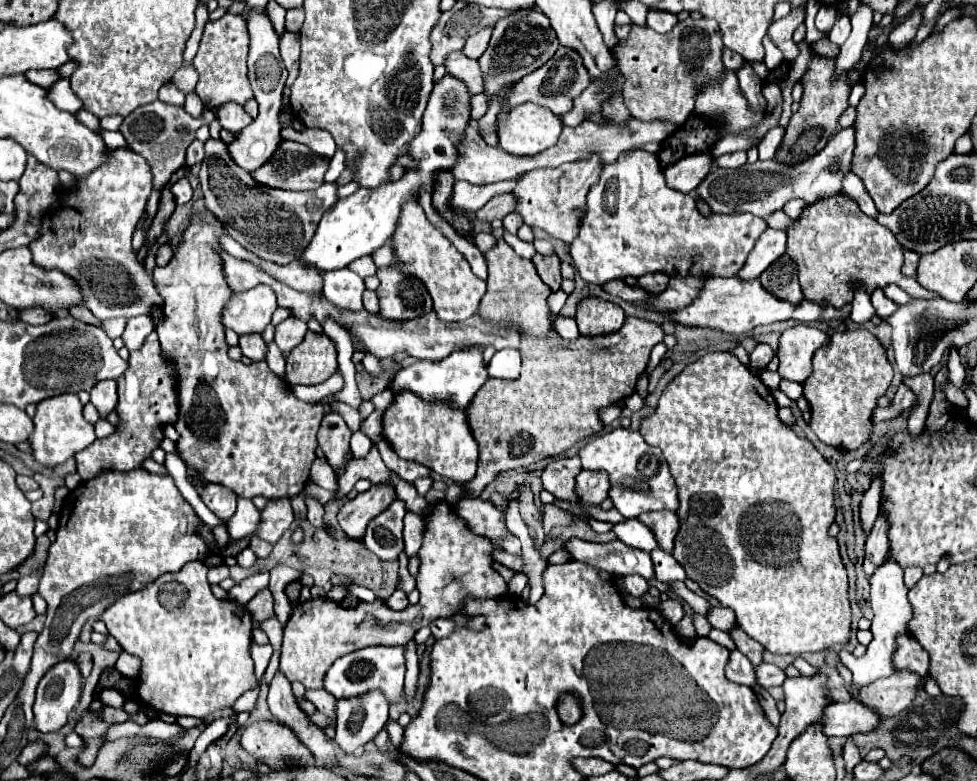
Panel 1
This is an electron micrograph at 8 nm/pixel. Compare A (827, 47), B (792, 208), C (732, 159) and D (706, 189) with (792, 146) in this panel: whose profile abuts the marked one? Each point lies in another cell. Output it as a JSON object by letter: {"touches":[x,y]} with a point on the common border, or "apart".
{"A":{"touches":[823,56]},"B":"apart","C":"apart","D":{"touches":[810,156]}}

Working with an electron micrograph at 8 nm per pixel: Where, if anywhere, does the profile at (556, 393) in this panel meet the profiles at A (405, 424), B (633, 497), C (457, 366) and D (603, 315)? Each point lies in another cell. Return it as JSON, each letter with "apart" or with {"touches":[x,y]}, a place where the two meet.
{"A":{"touches":[477,444]},"B":{"touches":[591,437]},"C":{"touches":[476,392]},"D":{"touches":[605,333]}}

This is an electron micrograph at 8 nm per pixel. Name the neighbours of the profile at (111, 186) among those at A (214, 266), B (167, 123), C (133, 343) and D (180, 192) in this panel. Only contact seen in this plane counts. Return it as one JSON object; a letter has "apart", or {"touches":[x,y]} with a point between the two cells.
{"A":{"touches":[156,290]},"B":{"touches":[146,161]},"C":{"touches":[138,315]},"D":"apart"}

